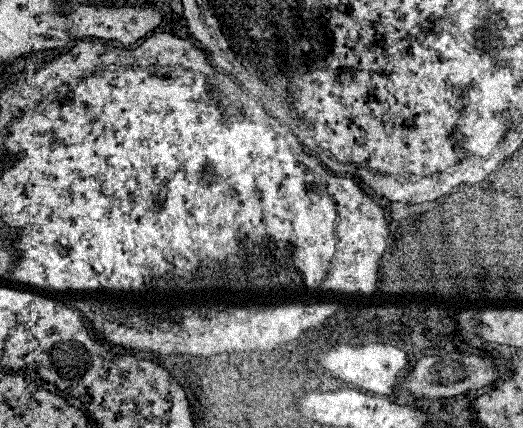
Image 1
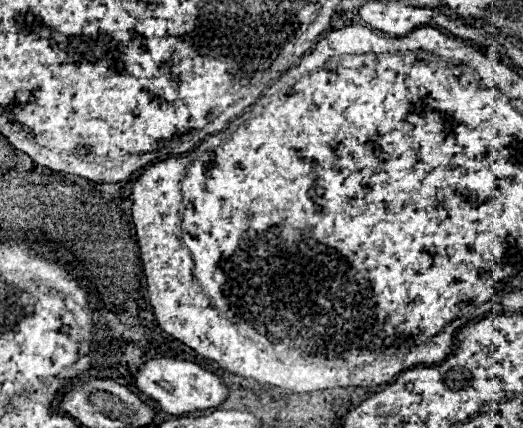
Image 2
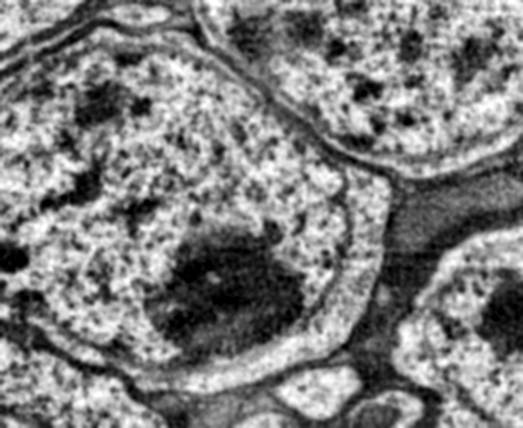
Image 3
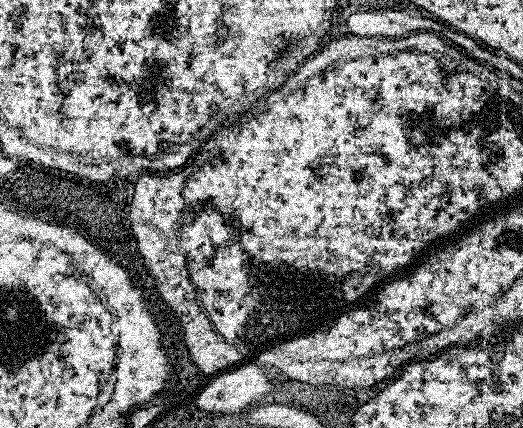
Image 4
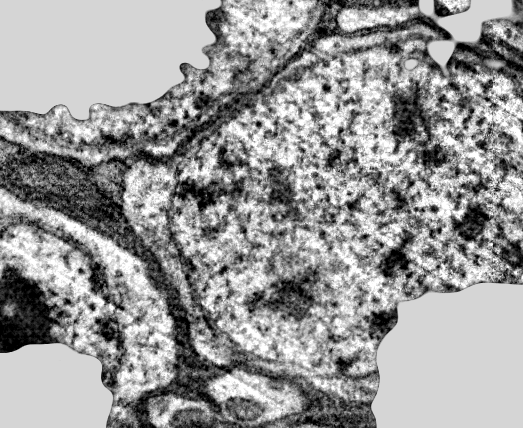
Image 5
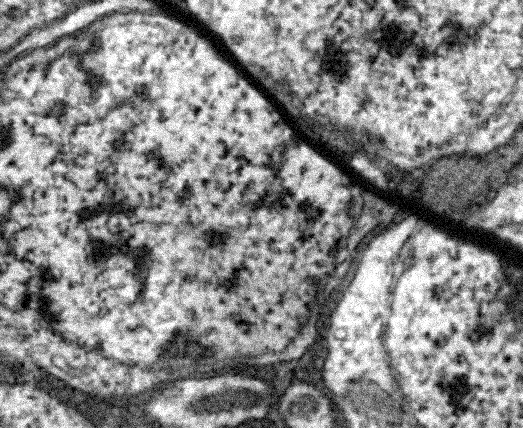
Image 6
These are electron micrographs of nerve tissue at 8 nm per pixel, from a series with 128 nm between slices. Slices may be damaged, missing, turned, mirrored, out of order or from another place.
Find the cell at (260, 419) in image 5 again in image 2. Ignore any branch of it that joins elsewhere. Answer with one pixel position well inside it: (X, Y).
(178, 388)

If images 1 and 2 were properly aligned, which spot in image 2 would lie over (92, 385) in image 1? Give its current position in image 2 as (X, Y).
(432, 402)

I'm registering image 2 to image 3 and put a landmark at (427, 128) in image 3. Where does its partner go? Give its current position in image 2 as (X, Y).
(95, 128)

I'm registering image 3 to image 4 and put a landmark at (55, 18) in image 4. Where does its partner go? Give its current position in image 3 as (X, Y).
(469, 14)

